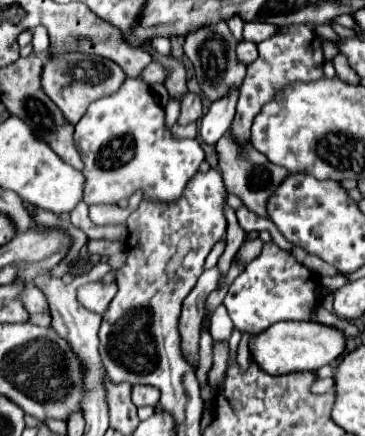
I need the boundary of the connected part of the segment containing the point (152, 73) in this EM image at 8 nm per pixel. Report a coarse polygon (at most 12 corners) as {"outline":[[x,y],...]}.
{"outline":[[152,61],[144,71],[142,79],[148,85],[164,83],[168,69]]}

